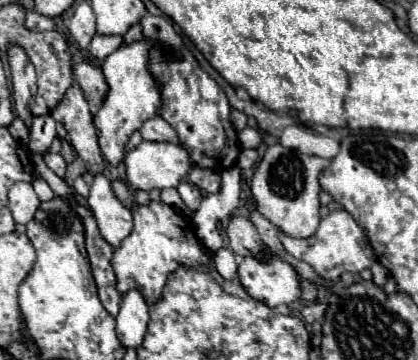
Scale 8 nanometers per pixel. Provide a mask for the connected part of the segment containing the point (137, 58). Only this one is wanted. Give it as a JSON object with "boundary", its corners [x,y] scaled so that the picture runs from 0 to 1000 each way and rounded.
{"boundary":[[[337,108],[309,125],[289,125],[246,175],[246,203],[261,236],[261,258],[246,292],[237,297],[237,308],[227,314],[222,342],[237,358],[237,408],[251,442],[261,447],[261,458],[280,458],[299,436],[299,403],[309,392],[309,375],[337,358],[337,347],[352,331],[380,319],[390,297],[380,231],[356,197],[356,142],[361,136],[380,136],[380,119]]]}

